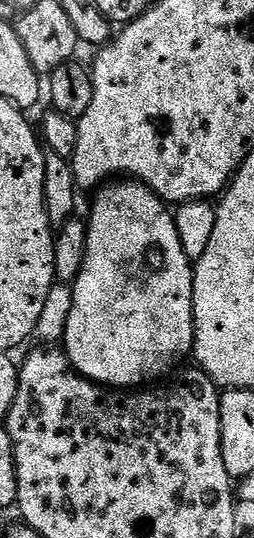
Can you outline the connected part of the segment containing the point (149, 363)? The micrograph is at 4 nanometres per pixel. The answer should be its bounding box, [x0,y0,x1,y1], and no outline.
[64,180,194,388]

